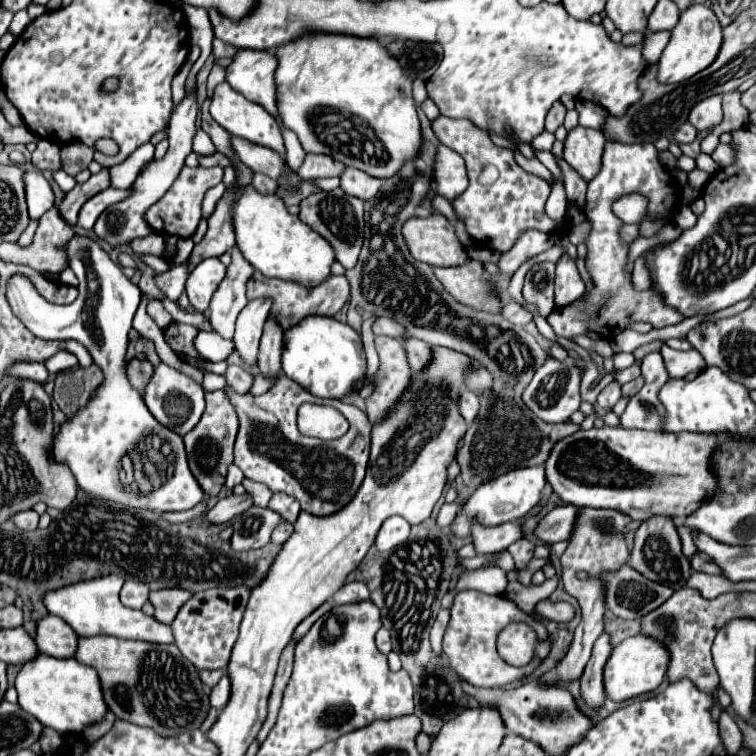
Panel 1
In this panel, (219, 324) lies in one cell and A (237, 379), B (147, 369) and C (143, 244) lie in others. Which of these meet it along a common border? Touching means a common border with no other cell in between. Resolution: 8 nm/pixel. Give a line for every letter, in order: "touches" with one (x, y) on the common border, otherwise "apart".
A: apart
B: apart
C: apart

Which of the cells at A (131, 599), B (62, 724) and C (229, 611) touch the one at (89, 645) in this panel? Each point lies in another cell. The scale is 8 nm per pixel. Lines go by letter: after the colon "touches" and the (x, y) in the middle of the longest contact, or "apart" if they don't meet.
A: apart
B: touches (98, 677)
C: touches (185, 656)

